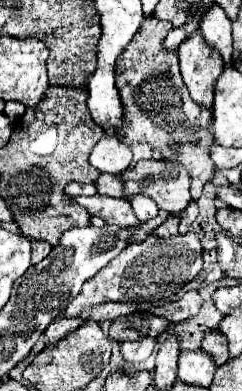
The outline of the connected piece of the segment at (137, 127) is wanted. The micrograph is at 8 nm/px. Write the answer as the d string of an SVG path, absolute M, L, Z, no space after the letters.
M145 16L135 40L117 60L117 88L125 110L125 142L145 142L153 150L159 150L163 160L181 164L191 176L191 196L197 200L205 182L215 176L215 164L209 156L209 150L215 144L211 132L213 114L191 100L179 74L177 52L165 52L161 48L161 42L171 28L169 22Z

